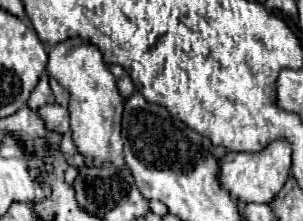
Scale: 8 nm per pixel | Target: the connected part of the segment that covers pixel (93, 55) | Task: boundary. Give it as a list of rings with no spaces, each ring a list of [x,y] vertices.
[[[74,41],[58,43],[48,55],[48,73],[54,77],[68,93],[70,93],[70,129],[78,151],[86,159],[94,159],[98,165],[114,163],[122,165],[122,137],[120,137],[120,121],[122,121],[122,105],[124,99],[116,89],[116,79],[106,67],[100,49],[92,43],[74,45]]]

